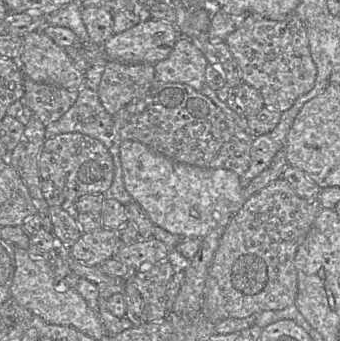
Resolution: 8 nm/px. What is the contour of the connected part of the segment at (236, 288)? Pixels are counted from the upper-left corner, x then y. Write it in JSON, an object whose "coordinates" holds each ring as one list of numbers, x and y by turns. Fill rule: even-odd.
{"coordinates":[[283,178,273,181,245,200,225,227,211,262,202,300,205,317,218,324,224,319,257,316,264,311,283,310,293,305,298,292,294,258,322,208,318,199,299,197]]}

